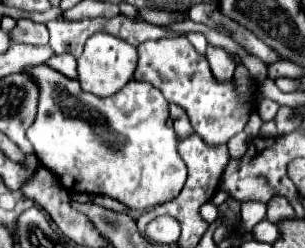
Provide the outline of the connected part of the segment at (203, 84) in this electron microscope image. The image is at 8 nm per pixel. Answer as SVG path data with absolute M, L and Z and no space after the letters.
M185 37L147 41L137 47L137 53L139 63L135 69L135 79L155 85L169 103L175 103L185 109L195 133L201 135L207 145L223 145L233 135L243 131L253 111L255 91L241 97L235 91L233 79L217 81L209 69L207 57L201 57Z

